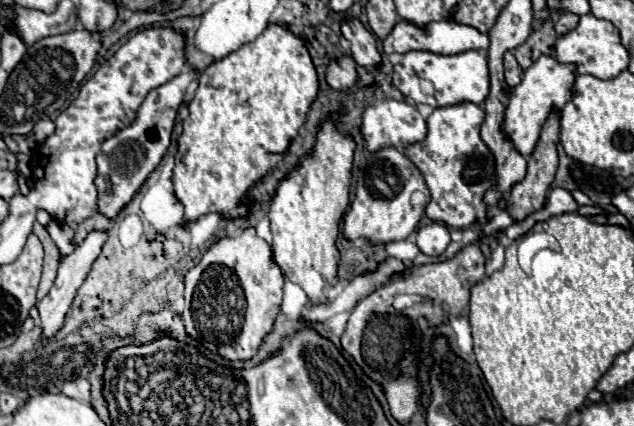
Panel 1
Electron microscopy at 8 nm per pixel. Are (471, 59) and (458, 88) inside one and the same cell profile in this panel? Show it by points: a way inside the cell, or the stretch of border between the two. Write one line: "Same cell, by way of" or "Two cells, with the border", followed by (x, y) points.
Same cell, by way of (463, 71)

